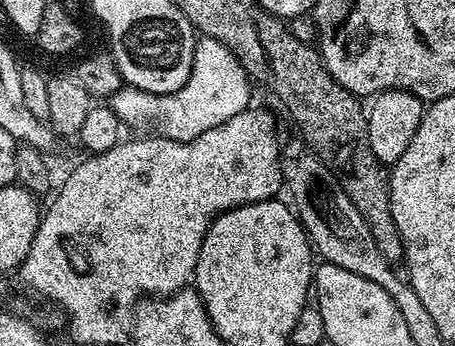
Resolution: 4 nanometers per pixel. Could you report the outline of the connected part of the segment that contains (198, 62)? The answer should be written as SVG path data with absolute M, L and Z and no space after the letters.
M204 35L195 42L192 73L188 73L188 81L184 81L180 89L167 95L153 95L124 85L115 95L110 96L108 106L116 113L116 117L120 117L123 128L135 127L138 130L135 132L153 133L155 136L183 143L200 137L200 133L208 133L208 129L216 129L216 125L224 125L228 117L236 117L236 113L251 106L250 87L252 88L252 80L236 56L227 47L220 45L220 41Z

